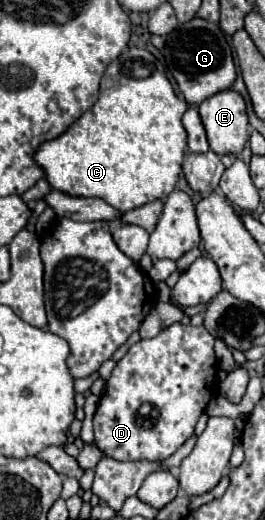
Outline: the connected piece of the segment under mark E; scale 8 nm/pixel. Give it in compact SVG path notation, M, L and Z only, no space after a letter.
M234 89L220 91L198 105L210 149L218 155L240 153L248 143L248 115L242 95Z

